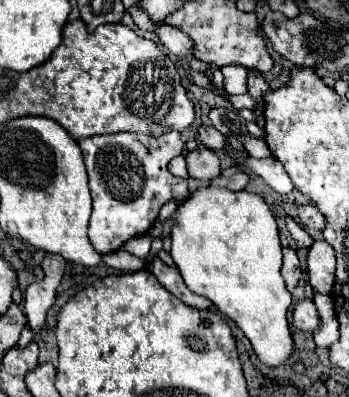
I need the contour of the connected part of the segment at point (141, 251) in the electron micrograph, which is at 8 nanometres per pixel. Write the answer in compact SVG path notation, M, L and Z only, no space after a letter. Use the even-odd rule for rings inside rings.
M142 234L142 236L136 236L136 238L128 240L124 244L124 250L130 252L132 256L136 256L136 258L146 260L150 256L150 244L152 244L152 236L150 234Z

